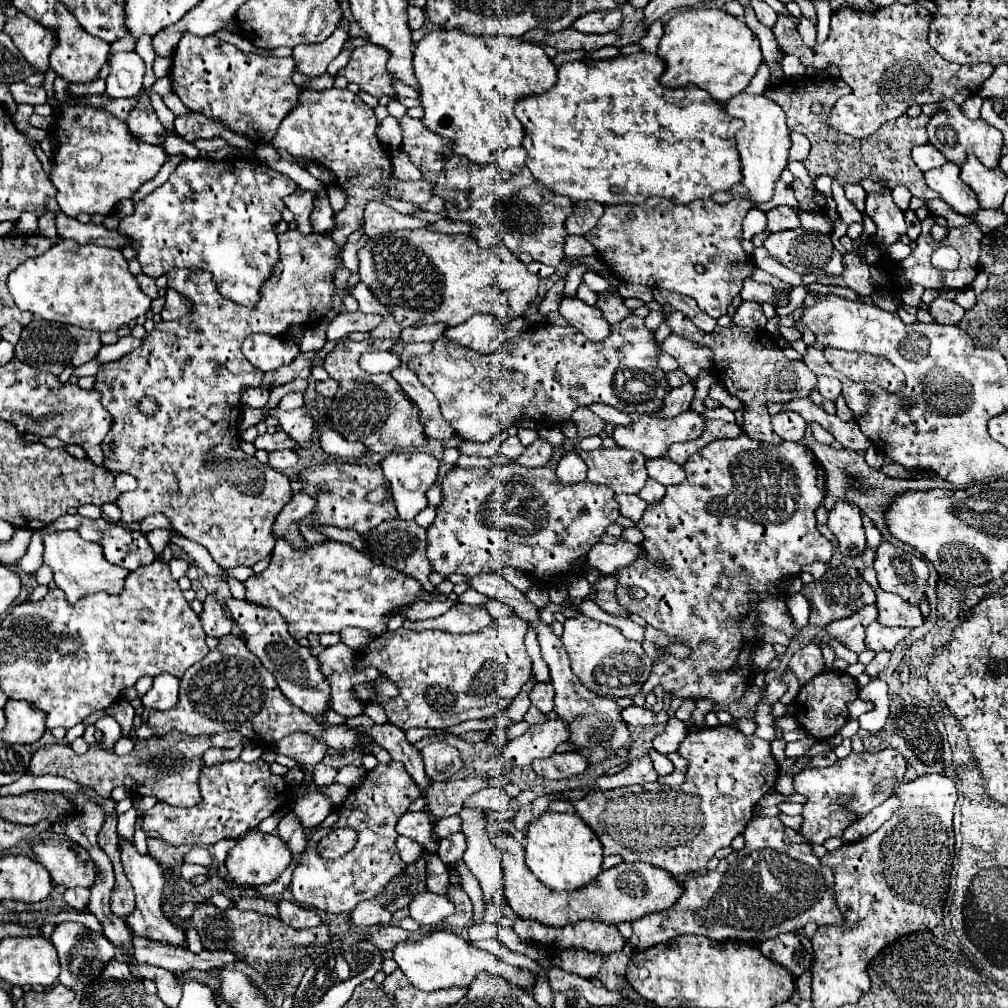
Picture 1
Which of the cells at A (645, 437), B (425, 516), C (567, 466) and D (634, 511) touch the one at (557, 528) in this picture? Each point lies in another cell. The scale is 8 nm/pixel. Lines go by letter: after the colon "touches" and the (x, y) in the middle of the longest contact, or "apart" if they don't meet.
A: apart
B: touches (435, 517)
C: touches (566, 484)
D: touches (618, 505)

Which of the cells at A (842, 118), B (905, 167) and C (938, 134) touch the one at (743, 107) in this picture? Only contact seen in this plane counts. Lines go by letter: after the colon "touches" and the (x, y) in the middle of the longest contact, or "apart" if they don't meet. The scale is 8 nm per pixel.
A: apart
B: touches (782, 108)
C: apart

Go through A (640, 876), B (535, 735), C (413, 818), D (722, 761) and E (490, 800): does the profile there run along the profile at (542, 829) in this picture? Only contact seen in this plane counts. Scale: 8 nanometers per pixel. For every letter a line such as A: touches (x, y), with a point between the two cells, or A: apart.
A: touches (547, 885)
B: apart
C: apart
D: touches (593, 831)
E: apart

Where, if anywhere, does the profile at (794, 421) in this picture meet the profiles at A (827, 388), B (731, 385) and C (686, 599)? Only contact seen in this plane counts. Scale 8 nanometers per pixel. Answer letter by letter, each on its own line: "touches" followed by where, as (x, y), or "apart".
A: apart
B: touches (773, 430)
C: touches (791, 441)

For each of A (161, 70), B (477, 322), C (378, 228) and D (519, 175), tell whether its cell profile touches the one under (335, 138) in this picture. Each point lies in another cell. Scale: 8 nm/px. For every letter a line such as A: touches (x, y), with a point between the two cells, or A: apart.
A: apart
B: apart
C: touches (364, 208)
D: touches (430, 181)

